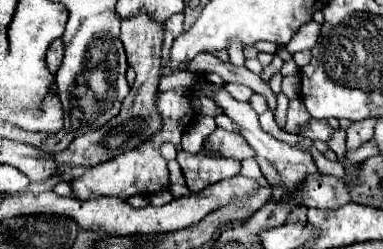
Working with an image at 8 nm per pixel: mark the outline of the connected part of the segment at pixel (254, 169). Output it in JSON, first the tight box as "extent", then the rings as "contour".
{"extent":[240,158,270,186],"contour":[[[248,158],[241,162],[240,174],[257,180],[261,186],[270,186],[269,182],[262,175],[260,167],[254,158]]]}

